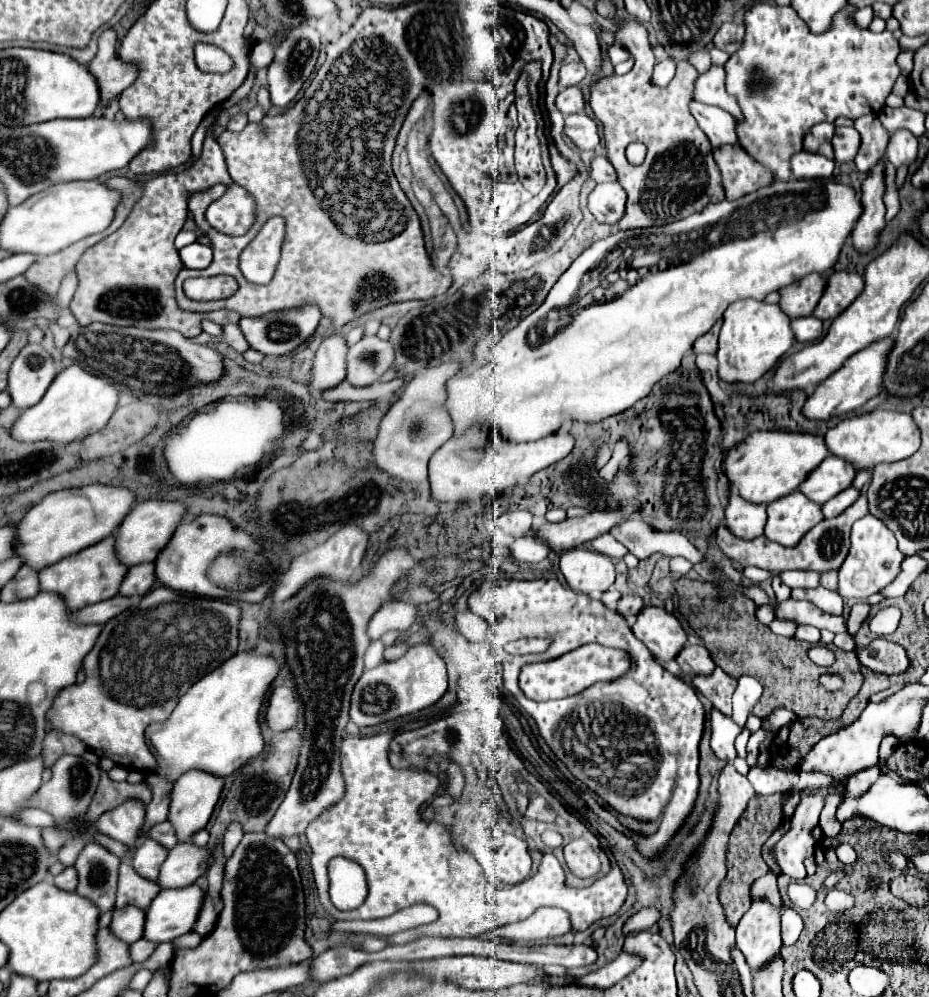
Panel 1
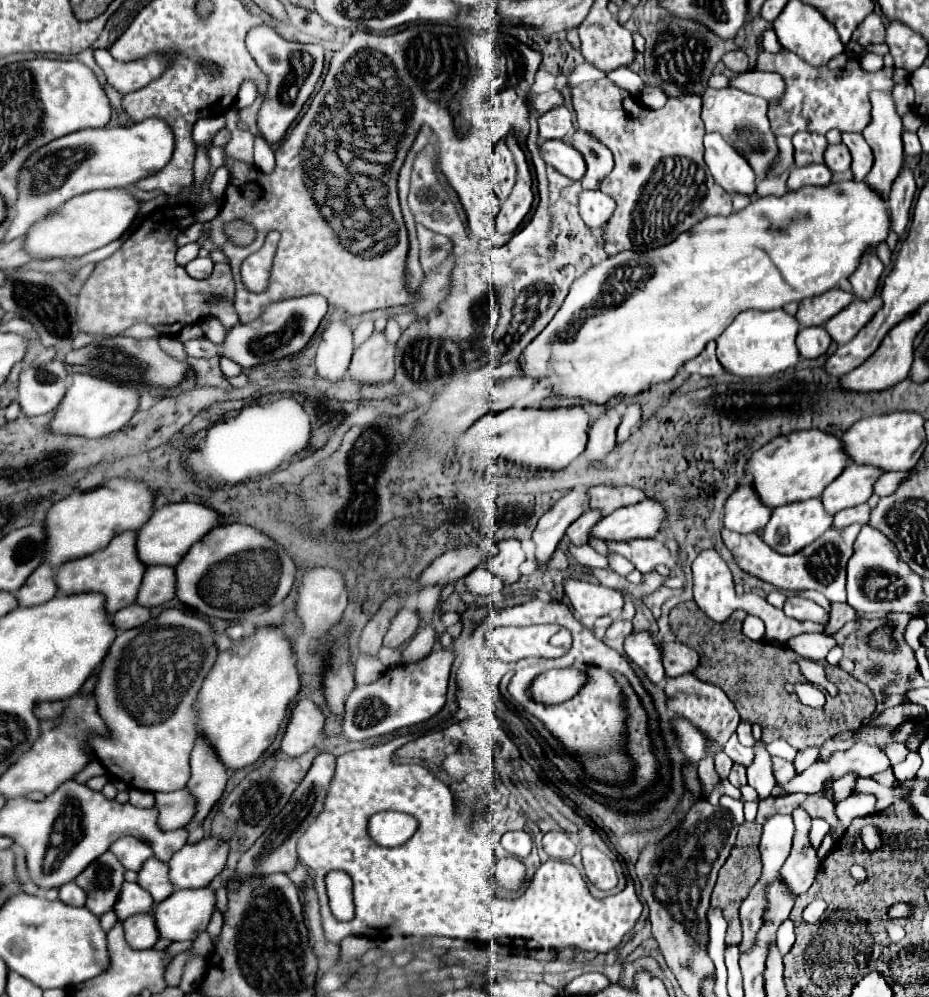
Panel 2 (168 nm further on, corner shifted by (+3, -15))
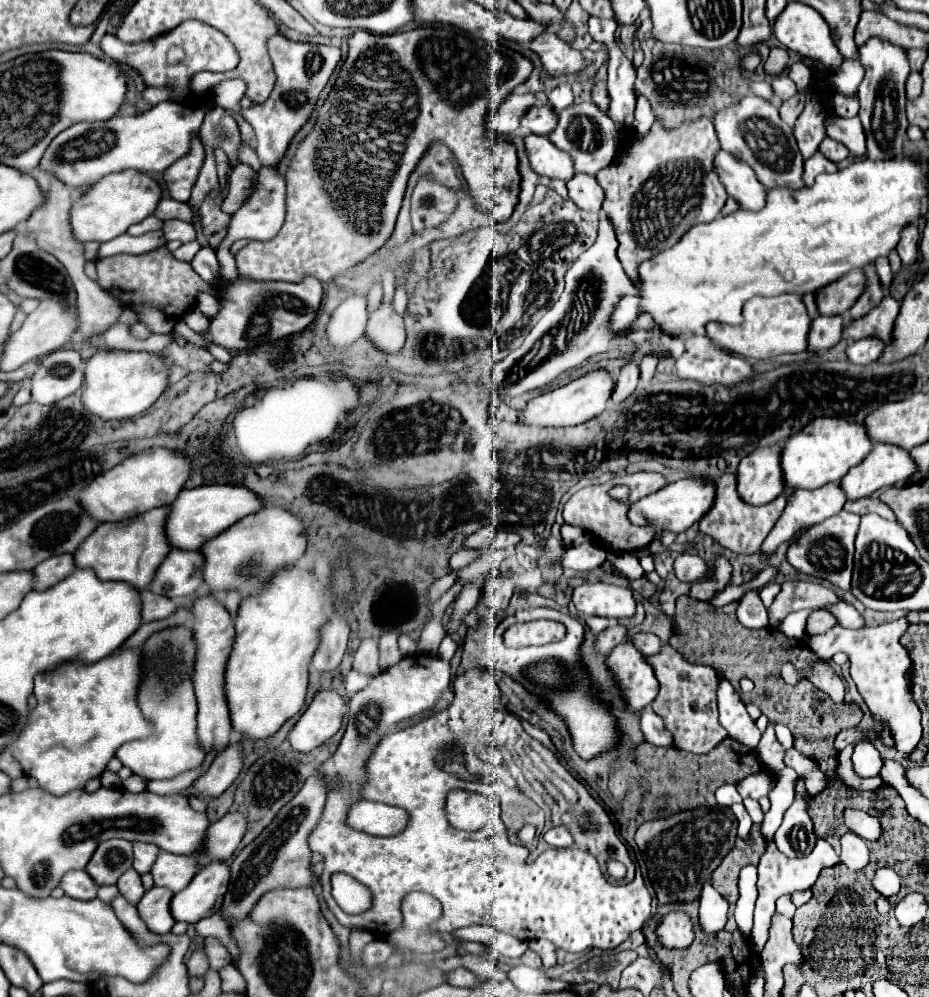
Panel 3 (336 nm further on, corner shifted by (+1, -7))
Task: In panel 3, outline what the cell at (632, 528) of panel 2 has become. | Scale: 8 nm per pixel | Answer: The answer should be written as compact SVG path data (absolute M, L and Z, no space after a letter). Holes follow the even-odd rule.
M687 478L673 484L667 484L667 488L661 488L655 492L655 496L647 496L635 504L631 504L631 522L633 524L655 524L659 530L673 530L673 532L685 532L689 526L699 522L715 504L715 482L709 478Z

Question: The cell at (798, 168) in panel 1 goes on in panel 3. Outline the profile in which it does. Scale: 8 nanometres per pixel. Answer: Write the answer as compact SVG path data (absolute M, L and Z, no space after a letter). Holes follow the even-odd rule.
M815 152L809 160L805 160L805 172L803 172L803 180L807 186L811 186L815 182L815 178L821 174L821 172L835 172L837 166L835 162L827 160L821 152Z

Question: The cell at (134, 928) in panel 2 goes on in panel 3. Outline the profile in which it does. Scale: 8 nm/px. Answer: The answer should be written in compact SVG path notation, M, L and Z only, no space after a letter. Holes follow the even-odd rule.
M153 886L149 892L145 892L145 896L137 904L139 914L143 916L147 928L155 934L167 934L167 932L171 932L171 928L175 924L171 910L169 910L171 896L173 896L173 892L169 888Z

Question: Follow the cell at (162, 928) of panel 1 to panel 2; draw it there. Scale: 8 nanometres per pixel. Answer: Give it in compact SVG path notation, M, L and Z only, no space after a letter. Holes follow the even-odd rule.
M209 888L173 892L155 906L159 938L171 942L195 940L209 924L215 908L215 892Z

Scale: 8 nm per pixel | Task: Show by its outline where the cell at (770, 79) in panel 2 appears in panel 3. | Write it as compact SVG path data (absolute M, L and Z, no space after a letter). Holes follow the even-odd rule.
M781 74L777 78L771 78L771 84L773 84L773 90L775 90L775 98L781 100L781 102L783 100L789 100L797 92L795 82L787 74Z

